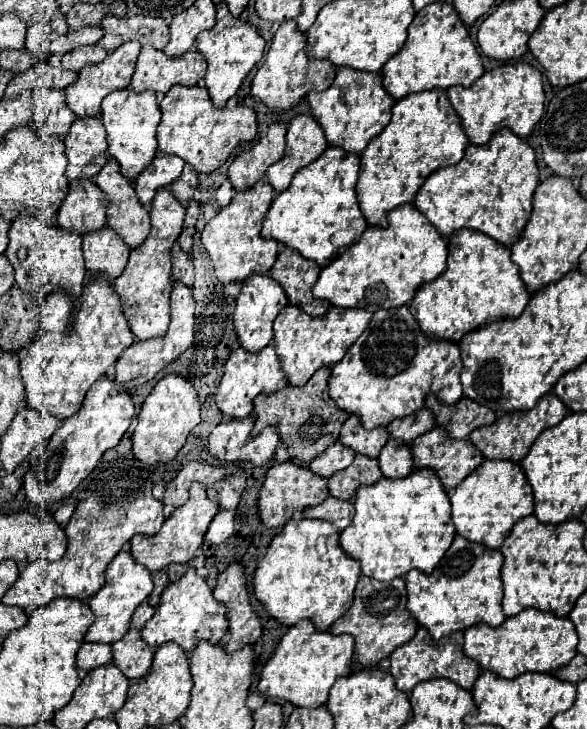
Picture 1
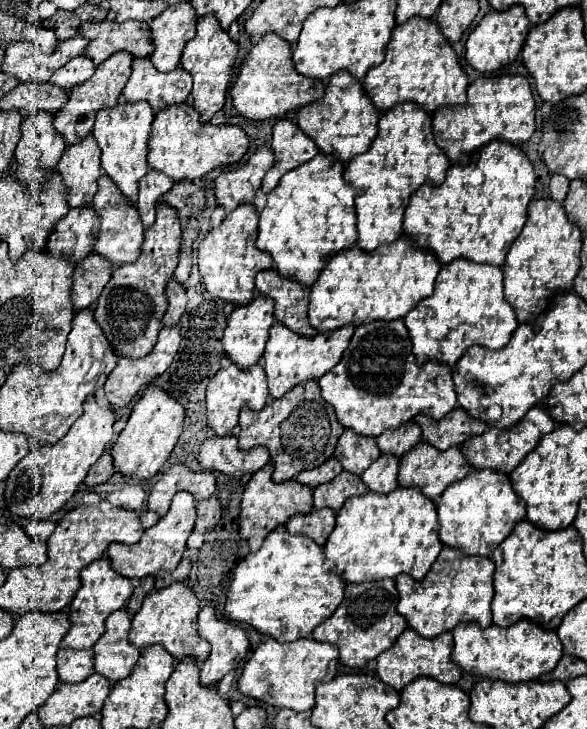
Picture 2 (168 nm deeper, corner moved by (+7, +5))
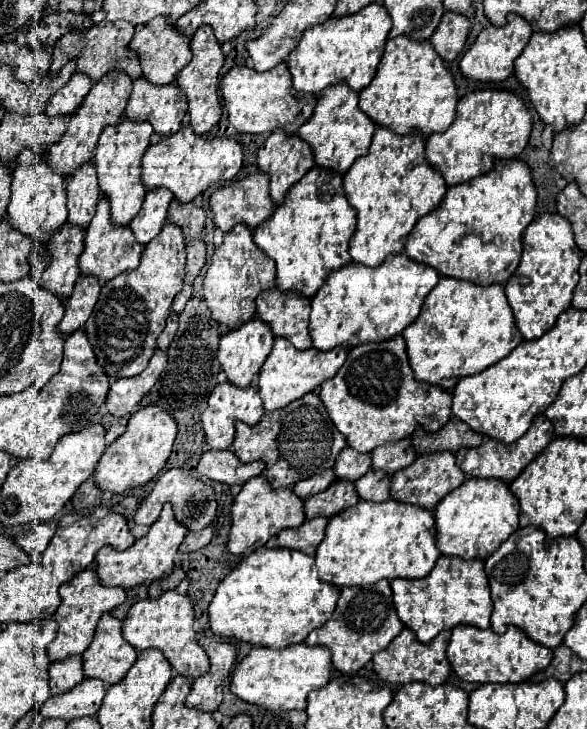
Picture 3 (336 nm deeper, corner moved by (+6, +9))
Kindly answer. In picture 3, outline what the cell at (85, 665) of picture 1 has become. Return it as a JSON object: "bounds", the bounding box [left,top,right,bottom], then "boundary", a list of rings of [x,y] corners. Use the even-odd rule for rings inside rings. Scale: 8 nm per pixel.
{"bounds":[50,657,84,695],"boundary":[[[68,657],[62,661],[54,661],[50,665],[50,691],[52,695],[64,693],[66,689],[72,689],[84,679],[82,671],[82,657]]]}

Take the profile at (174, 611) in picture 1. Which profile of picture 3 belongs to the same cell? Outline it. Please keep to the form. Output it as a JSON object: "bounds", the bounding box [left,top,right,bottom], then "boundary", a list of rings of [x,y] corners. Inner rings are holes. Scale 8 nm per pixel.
{"bounds":[122,591,208,679],"boundary":[[[166,591],[158,599],[148,597],[144,601],[136,601],[124,619],[122,635],[132,647],[136,647],[140,651],[144,651],[148,647],[164,651],[166,659],[180,675],[196,679],[202,673],[206,673],[208,655],[202,651],[204,647],[198,645],[196,631],[194,631],[194,619],[196,617],[194,617],[194,607],[192,607],[190,597],[180,595],[178,591]]]}

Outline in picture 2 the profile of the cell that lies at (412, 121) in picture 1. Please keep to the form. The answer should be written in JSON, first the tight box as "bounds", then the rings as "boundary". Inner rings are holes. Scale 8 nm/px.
{"bounds":[343,103,451,251],"boundary":[[[409,103],[395,105],[391,111],[385,111],[379,119],[379,133],[377,133],[375,141],[371,143],[369,151],[353,157],[353,161],[347,163],[345,173],[343,173],[345,181],[353,189],[359,189],[359,191],[355,191],[355,213],[357,213],[357,231],[359,231],[357,247],[361,247],[363,251],[375,251],[383,243],[397,241],[403,233],[401,225],[403,225],[403,215],[405,215],[409,197],[423,183],[441,185],[449,165],[451,165],[449,159],[445,157],[445,153],[437,147],[437,143],[433,139],[431,117],[425,111],[421,111],[417,105],[409,105]]]}

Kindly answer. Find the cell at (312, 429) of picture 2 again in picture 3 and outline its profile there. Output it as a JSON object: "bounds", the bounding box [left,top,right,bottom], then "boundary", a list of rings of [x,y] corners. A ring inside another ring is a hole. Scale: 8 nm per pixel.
{"bounds":[232,393,346,489],"boundary":[[[306,393],[282,409],[264,413],[256,425],[236,421],[236,437],[232,443],[232,451],[240,461],[248,463],[262,459],[266,463],[266,477],[274,489],[292,487],[300,479],[312,477],[322,469],[330,469],[344,447],[346,441],[342,433],[338,433],[334,427],[324,403],[316,393]]]}

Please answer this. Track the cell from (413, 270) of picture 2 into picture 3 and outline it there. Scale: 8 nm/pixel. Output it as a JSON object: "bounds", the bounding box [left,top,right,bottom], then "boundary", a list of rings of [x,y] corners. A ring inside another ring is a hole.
{"bounds":[310,253,440,349],"boundary":[[[404,253],[388,255],[378,267],[350,263],[332,269],[322,289],[312,297],[310,337],[316,349],[334,349],[338,345],[354,347],[362,341],[384,341],[404,331],[420,313],[424,297],[436,287],[440,275],[434,267],[416,263]]]}

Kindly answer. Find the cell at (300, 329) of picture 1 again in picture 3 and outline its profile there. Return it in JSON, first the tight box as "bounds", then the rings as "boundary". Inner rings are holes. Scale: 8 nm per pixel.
{"bounds":[258,337,348,411],"boundary":[[[276,337],[274,347],[272,347],[270,355],[266,357],[266,361],[260,369],[260,377],[258,377],[258,389],[260,389],[260,397],[264,401],[264,409],[274,411],[274,409],[286,407],[296,397],[302,397],[310,391],[316,391],[322,381],[334,377],[334,373],[346,361],[346,355],[348,355],[346,345],[334,347],[330,351],[320,351],[316,347],[300,351],[294,345],[290,345],[290,341],[286,337]]]}

